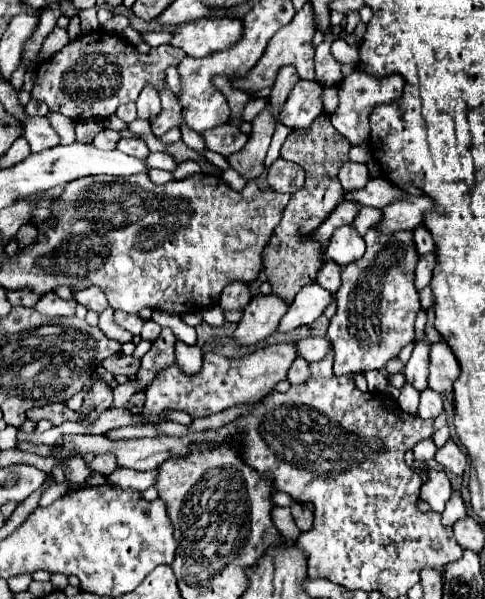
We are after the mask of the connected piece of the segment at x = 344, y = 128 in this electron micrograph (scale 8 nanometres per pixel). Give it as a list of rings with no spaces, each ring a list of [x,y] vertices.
[[[355,68],[349,76],[345,76],[339,82],[339,106],[331,114],[331,124],[353,146],[367,144],[367,140],[369,140],[369,112],[373,110],[373,106],[383,104],[383,102],[393,102],[393,100],[401,98],[401,94],[403,94],[403,78],[401,76],[391,74],[391,76],[379,80],[375,76],[365,74],[363,70]]]

